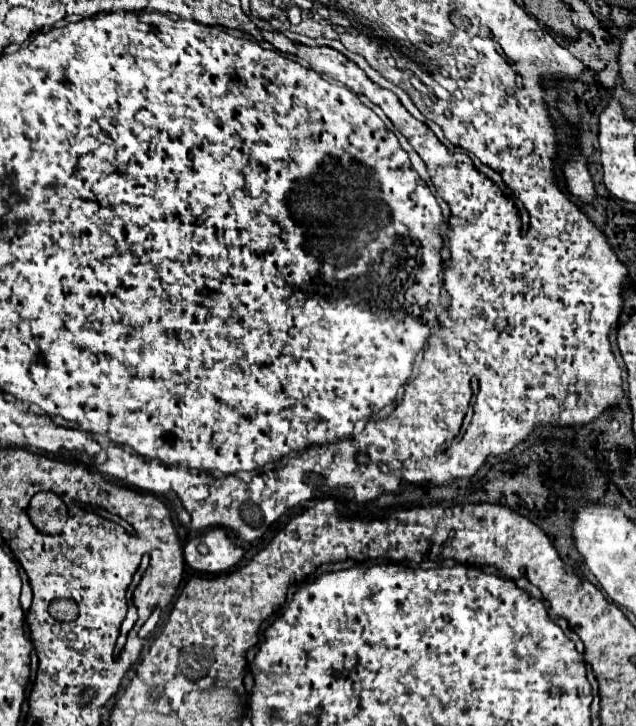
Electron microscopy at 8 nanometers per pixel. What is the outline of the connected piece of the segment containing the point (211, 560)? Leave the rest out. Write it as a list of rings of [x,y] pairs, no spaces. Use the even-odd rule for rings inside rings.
[[[221,528],[189,540],[183,549],[186,565],[203,574],[223,574],[237,566],[243,558],[243,548],[235,546]],[[199,544],[205,544],[209,552],[201,554],[197,550]]]

